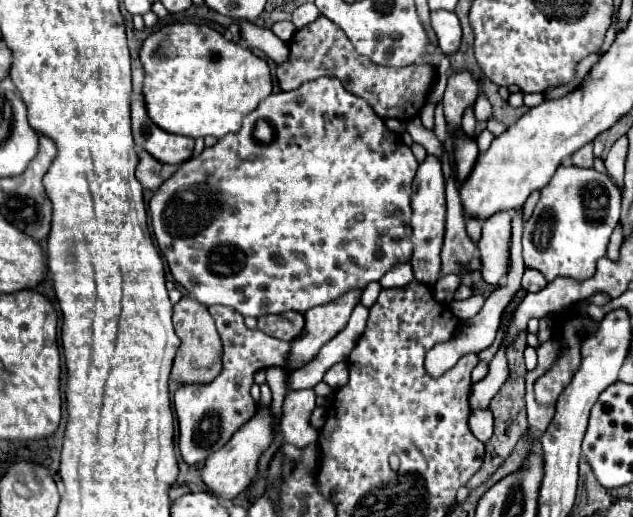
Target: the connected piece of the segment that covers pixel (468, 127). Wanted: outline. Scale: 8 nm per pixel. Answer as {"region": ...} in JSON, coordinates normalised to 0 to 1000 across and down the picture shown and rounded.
{"region":[[[741,209],[741,213],[735,217],[735,224],[731,224],[731,255],[735,255],[741,267],[747,267],[747,271],[750,271],[750,240],[754,240],[754,232],[750,232],[750,224],[747,224],[747,209]]]}

